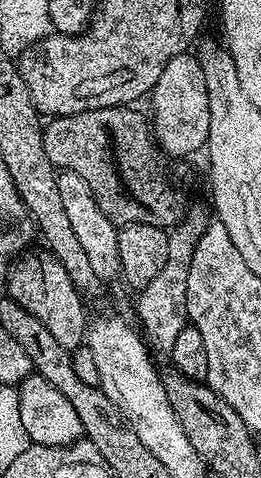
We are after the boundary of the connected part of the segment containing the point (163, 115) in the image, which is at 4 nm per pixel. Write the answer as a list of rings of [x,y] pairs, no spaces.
[[[192,54],[177,55],[163,69],[157,86],[151,92],[153,115],[151,126],[158,147],[170,157],[189,155],[206,146],[209,138],[207,85],[203,85],[203,69]]]

